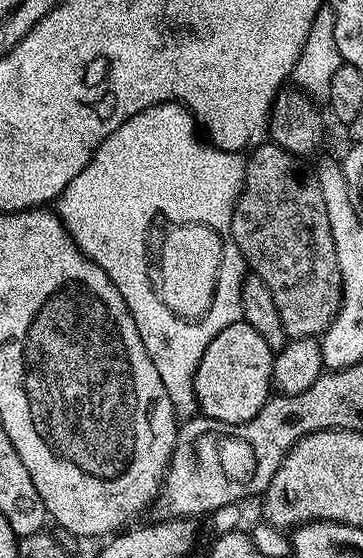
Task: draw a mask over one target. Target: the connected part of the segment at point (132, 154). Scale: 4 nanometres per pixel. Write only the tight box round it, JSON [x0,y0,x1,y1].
[56,101,248,419]

